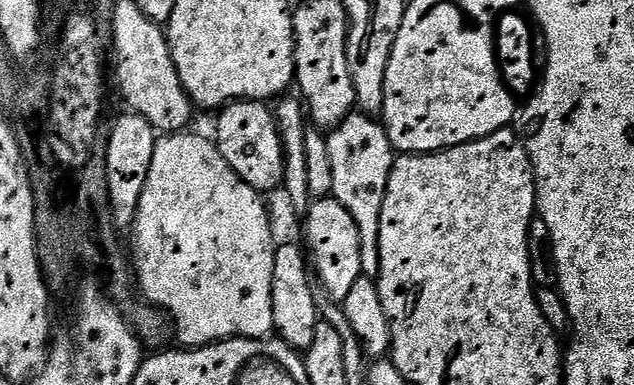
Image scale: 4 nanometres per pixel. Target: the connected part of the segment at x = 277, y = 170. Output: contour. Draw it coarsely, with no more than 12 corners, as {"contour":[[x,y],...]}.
{"contour":[[265,101],[221,107],[218,150],[253,190],[283,185],[285,148]]}

